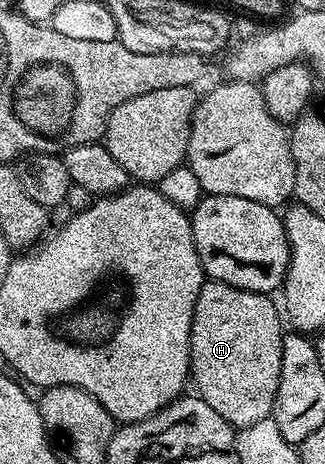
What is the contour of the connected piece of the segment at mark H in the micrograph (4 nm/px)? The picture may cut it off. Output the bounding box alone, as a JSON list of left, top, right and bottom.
[190,280,286,428]

